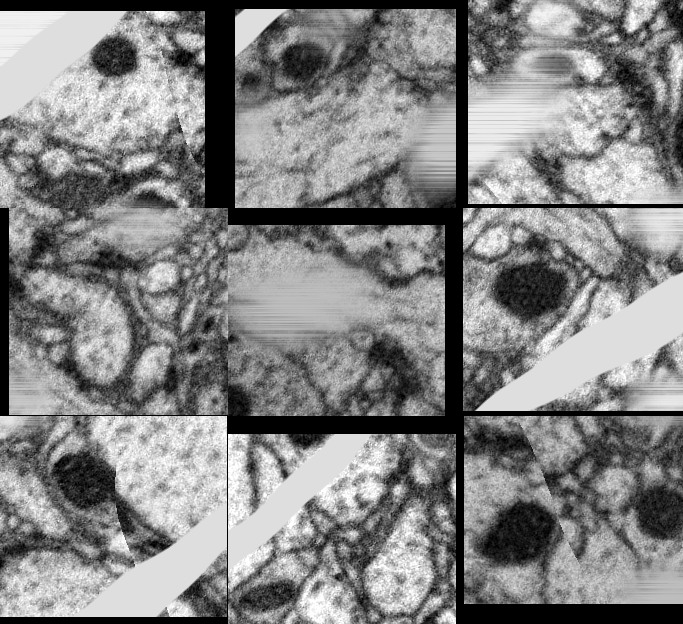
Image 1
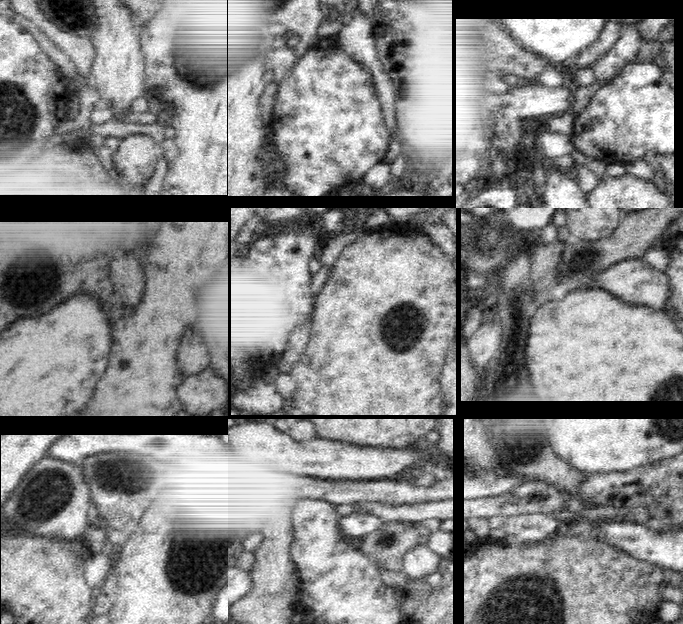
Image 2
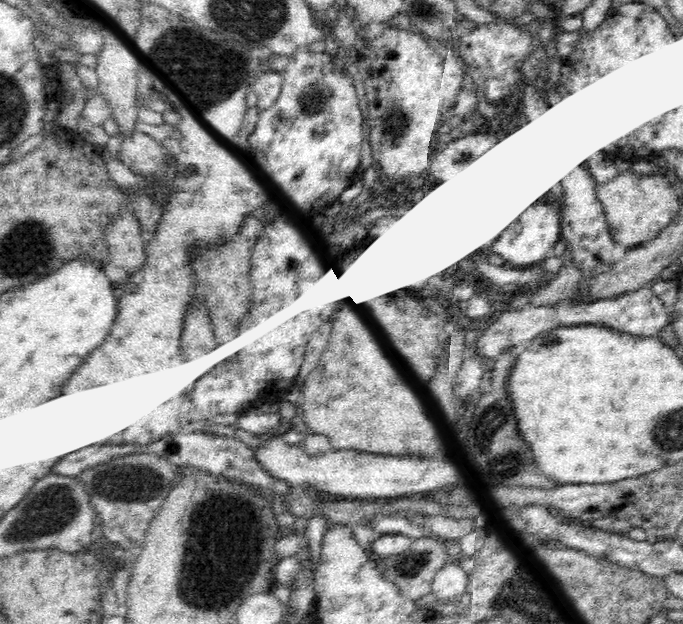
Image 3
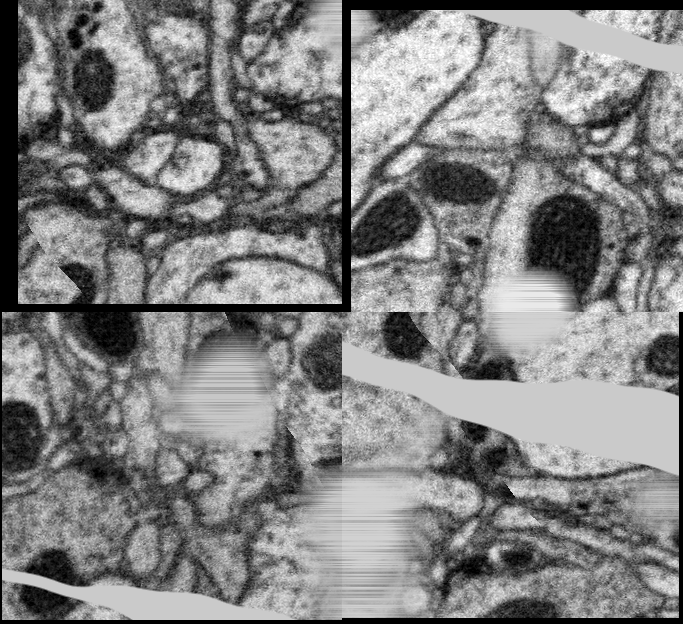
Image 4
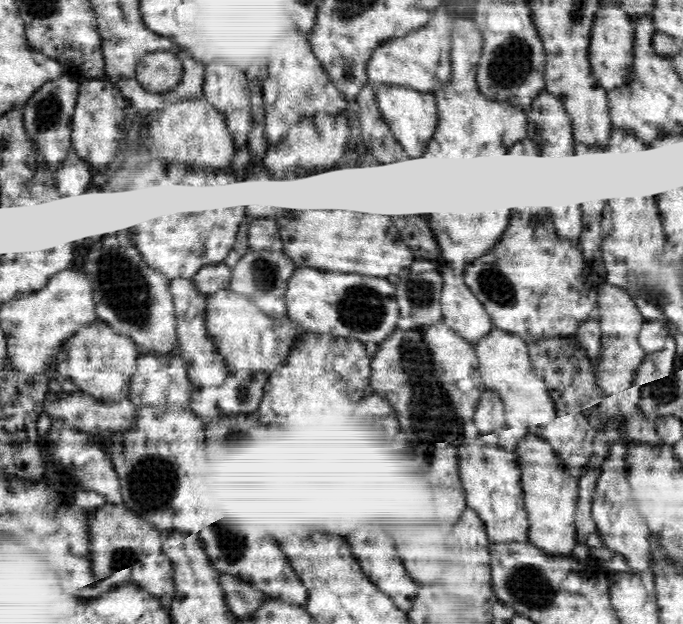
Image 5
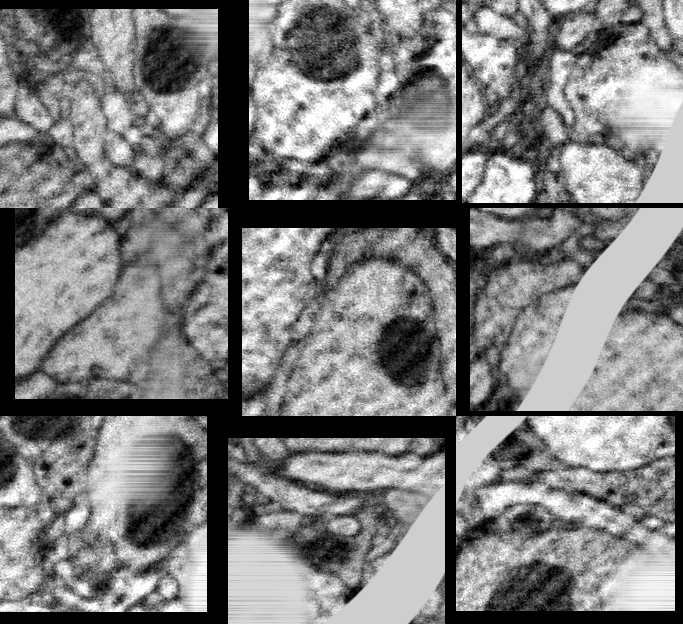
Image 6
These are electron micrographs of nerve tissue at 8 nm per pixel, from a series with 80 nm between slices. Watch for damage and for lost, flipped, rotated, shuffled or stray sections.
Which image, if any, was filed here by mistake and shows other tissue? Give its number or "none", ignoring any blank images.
5

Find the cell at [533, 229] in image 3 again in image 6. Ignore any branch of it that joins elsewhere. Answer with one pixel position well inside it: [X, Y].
[507, 188]

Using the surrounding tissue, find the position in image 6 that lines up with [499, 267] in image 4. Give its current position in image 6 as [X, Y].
[97, 506]

